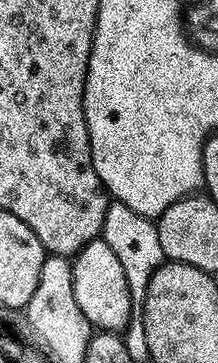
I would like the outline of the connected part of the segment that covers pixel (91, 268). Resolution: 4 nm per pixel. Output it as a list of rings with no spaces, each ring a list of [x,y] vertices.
[[[102,238],[91,240],[71,261],[72,293],[93,329],[101,332],[119,333],[128,327],[134,315],[131,290],[128,289],[126,273],[114,250]]]

